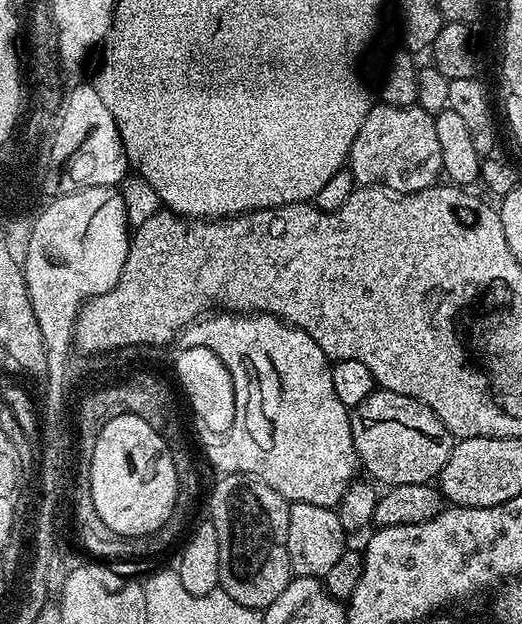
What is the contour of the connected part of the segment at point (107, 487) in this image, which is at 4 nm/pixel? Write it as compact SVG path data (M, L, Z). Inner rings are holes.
M134 414L112 418L94 438L91 454L92 502L105 526L119 536L150 535L175 515L176 468L165 440Z

